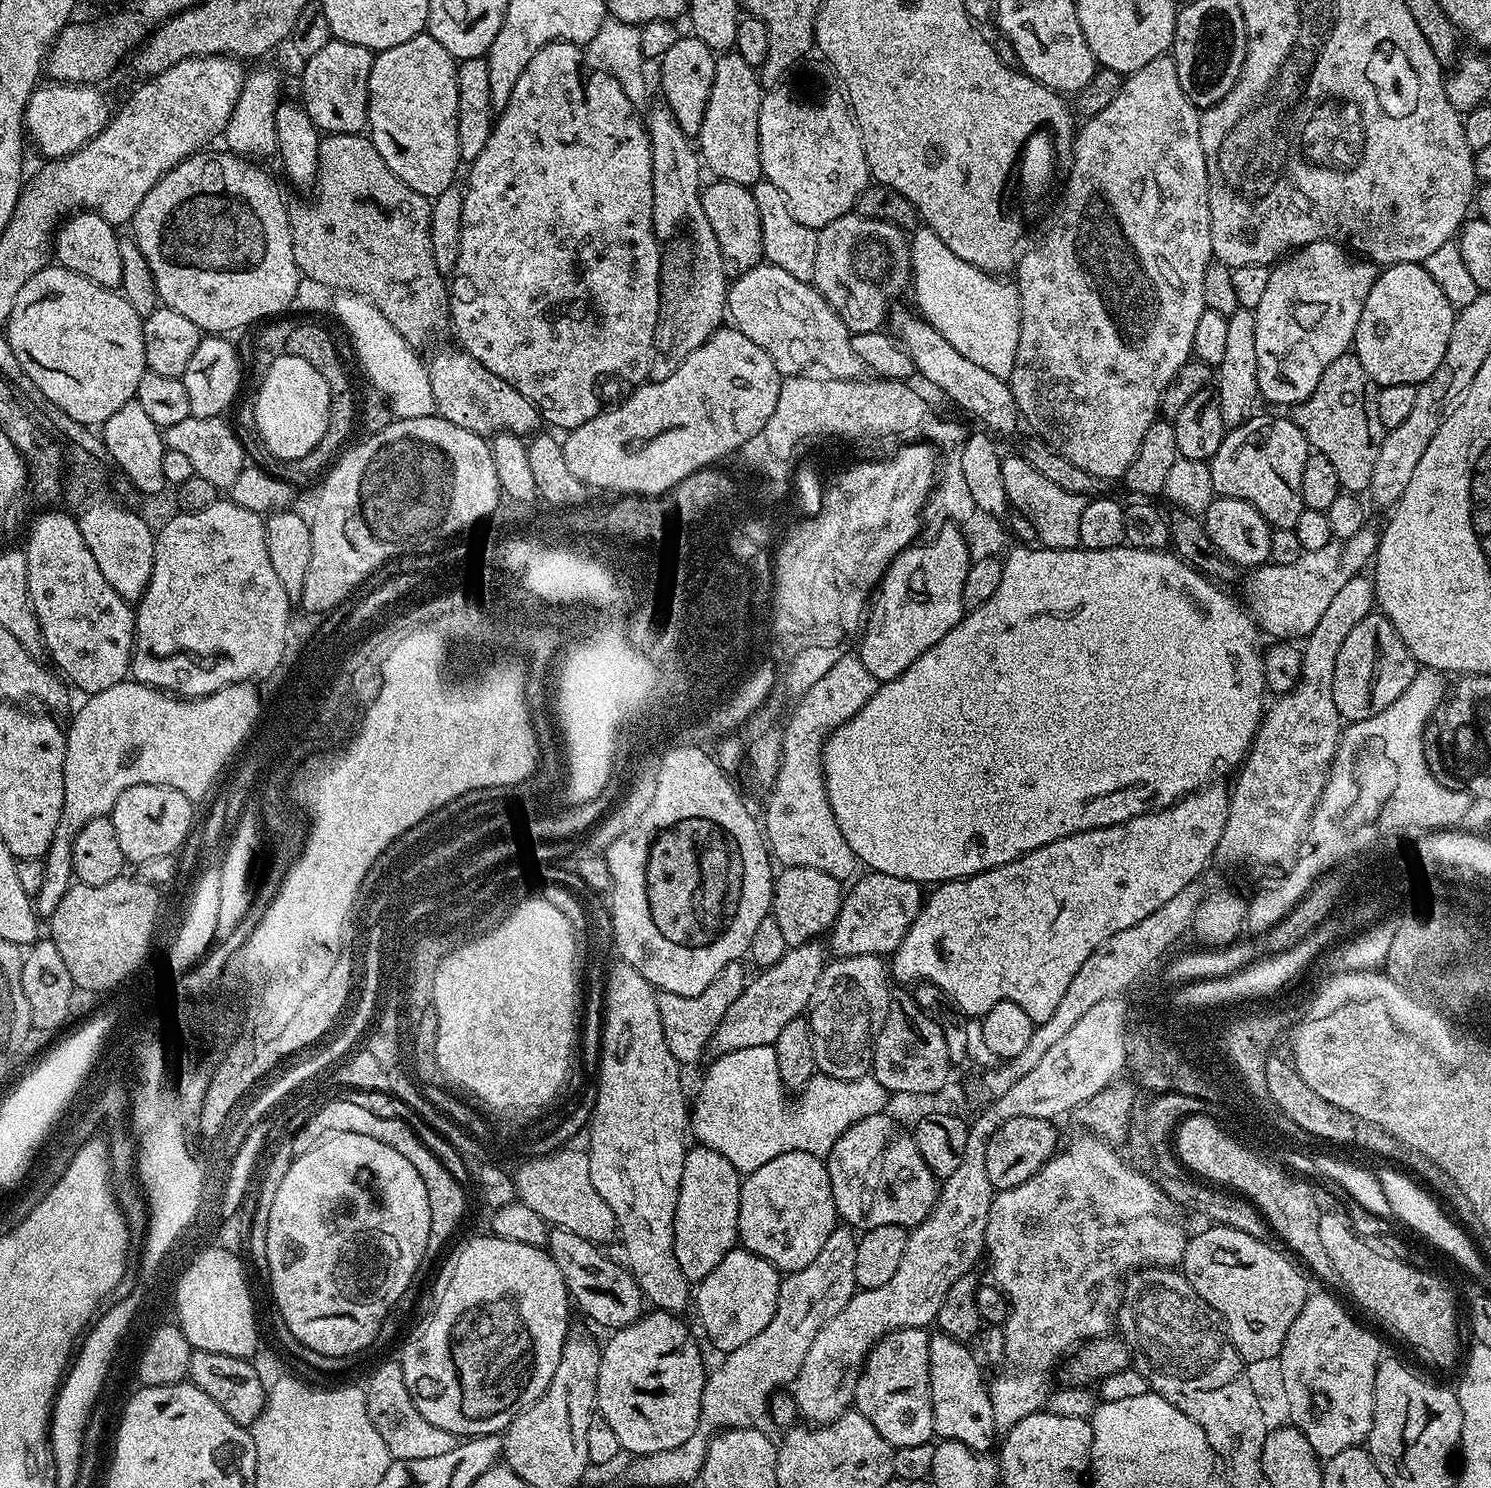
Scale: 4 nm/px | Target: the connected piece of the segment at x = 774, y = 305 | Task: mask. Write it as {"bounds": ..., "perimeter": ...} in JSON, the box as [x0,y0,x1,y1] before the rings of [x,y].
{"bounds":[726,262,865,380],"perimeter":[[[761,262],[749,272],[735,277],[728,285],[726,312],[737,330],[746,334],[746,338],[750,338],[754,346],[762,346],[762,350],[770,354],[781,377],[811,376],[813,380],[854,380],[865,375],[862,358],[858,358],[852,346],[853,333],[848,331],[840,315],[824,301],[824,297],[809,281],[794,278],[778,266]]]}

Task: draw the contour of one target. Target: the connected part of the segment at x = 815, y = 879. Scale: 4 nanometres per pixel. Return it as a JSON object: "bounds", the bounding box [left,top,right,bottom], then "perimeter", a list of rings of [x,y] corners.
{"bounds":[770,868,845,948],"perimeter":[[[784,868],[781,873],[781,876],[779,873],[775,877],[772,885],[772,911],[770,914],[776,919],[778,926],[781,927],[782,934],[786,937],[789,948],[811,944],[817,938],[820,938],[823,932],[825,935],[838,918],[840,904],[845,897],[841,881],[834,879],[830,874],[826,874],[822,870],[814,870],[813,868]]]}

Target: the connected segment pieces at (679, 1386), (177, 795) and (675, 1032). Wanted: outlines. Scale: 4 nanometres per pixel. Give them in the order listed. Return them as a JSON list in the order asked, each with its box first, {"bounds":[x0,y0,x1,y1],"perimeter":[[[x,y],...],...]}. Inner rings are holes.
[{"bounds":[596,1311,706,1458],"perimeter":[[[645,1311],[632,1324],[615,1329],[600,1353],[596,1387],[599,1419],[605,1420],[610,1430],[618,1434],[621,1449],[625,1453],[633,1452],[632,1456],[636,1458],[674,1450],[694,1434],[699,1420],[706,1367],[691,1330],[680,1319],[679,1315],[670,1312]]]},{"bounds":[110,784,193,866],"perimeter":[[[143,784],[122,790],[122,794],[118,794],[118,802],[114,802],[110,819],[114,834],[118,834],[118,846],[122,846],[125,861],[139,866],[145,857],[160,855],[170,848],[182,848],[185,844],[180,838],[184,830],[188,829],[188,818],[193,813],[193,801],[170,786]]]},{"bounds":[656,962,749,1066],"perimeter":[[[737,962],[726,965],[702,990],[702,994],[697,996],[683,996],[682,994],[670,994],[660,992],[656,997],[658,1002],[658,1014],[662,1018],[662,1034],[666,1034],[666,1046],[670,1046],[670,1054],[682,1066],[692,1064],[712,1043],[712,1036],[716,1032],[716,1027],[724,1021],[726,1010],[734,1006],[734,1001],[738,999],[738,994],[744,992],[748,985],[749,973],[744,973],[743,963]]]}]

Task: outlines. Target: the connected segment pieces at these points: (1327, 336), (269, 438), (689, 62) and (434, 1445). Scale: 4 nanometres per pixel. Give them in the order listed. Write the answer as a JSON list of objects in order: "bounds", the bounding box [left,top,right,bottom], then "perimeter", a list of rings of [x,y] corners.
[{"bounds":[1254,240,1378,404],"perimeter":[[[1332,240],[1310,242],[1285,255],[1270,271],[1270,282],[1262,293],[1262,302],[1254,309],[1254,346],[1258,353],[1258,386],[1260,396],[1272,404],[1300,404],[1318,386],[1326,366],[1353,347],[1358,330],[1358,318],[1362,318],[1362,306],[1366,306],[1366,294],[1374,286],[1378,275],[1377,265],[1367,258],[1353,254],[1342,244]]]},{"bounds":[252,354,332,461],"perimeter":[[[285,354],[268,367],[261,380],[264,381],[256,392],[252,410],[263,445],[269,448],[277,461],[303,461],[310,450],[321,446],[326,434],[328,411],[332,405],[326,378],[322,378],[310,362]]]},{"bounds":[658,34,717,134],"perimeter":[[[691,34],[681,35],[670,50],[658,61],[660,67],[660,88],[664,91],[663,103],[674,114],[678,126],[689,134],[699,133],[702,118],[706,114],[706,102],[710,98],[710,90],[714,86],[714,66],[717,53],[706,42]]]},{"bounds":[364,1358,457,1460],"perimeter":[[[392,1358],[373,1370],[364,1388],[364,1397],[370,1422],[374,1422],[374,1430],[378,1430],[382,1442],[386,1442],[386,1450],[393,1460],[438,1458],[456,1448],[457,1437],[451,1436],[446,1430],[438,1430],[438,1426],[426,1422],[426,1418],[418,1414],[418,1406],[414,1406],[410,1390],[406,1390],[406,1378],[402,1374],[399,1359]]]}]

